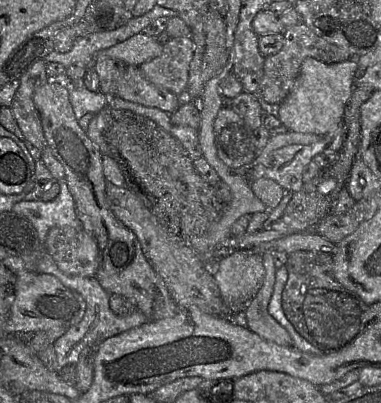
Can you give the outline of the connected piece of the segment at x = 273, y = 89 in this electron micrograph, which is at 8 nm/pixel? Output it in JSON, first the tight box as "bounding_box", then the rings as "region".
{"bounding_box":[259,23,351,105],"region":[[[304,23],[285,28],[283,36],[284,45],[282,49],[265,58],[263,76],[259,85],[259,98],[271,105],[279,105],[287,97],[299,76],[301,65],[305,59],[314,58],[326,64],[334,64],[351,59],[349,53],[316,35]]]}

